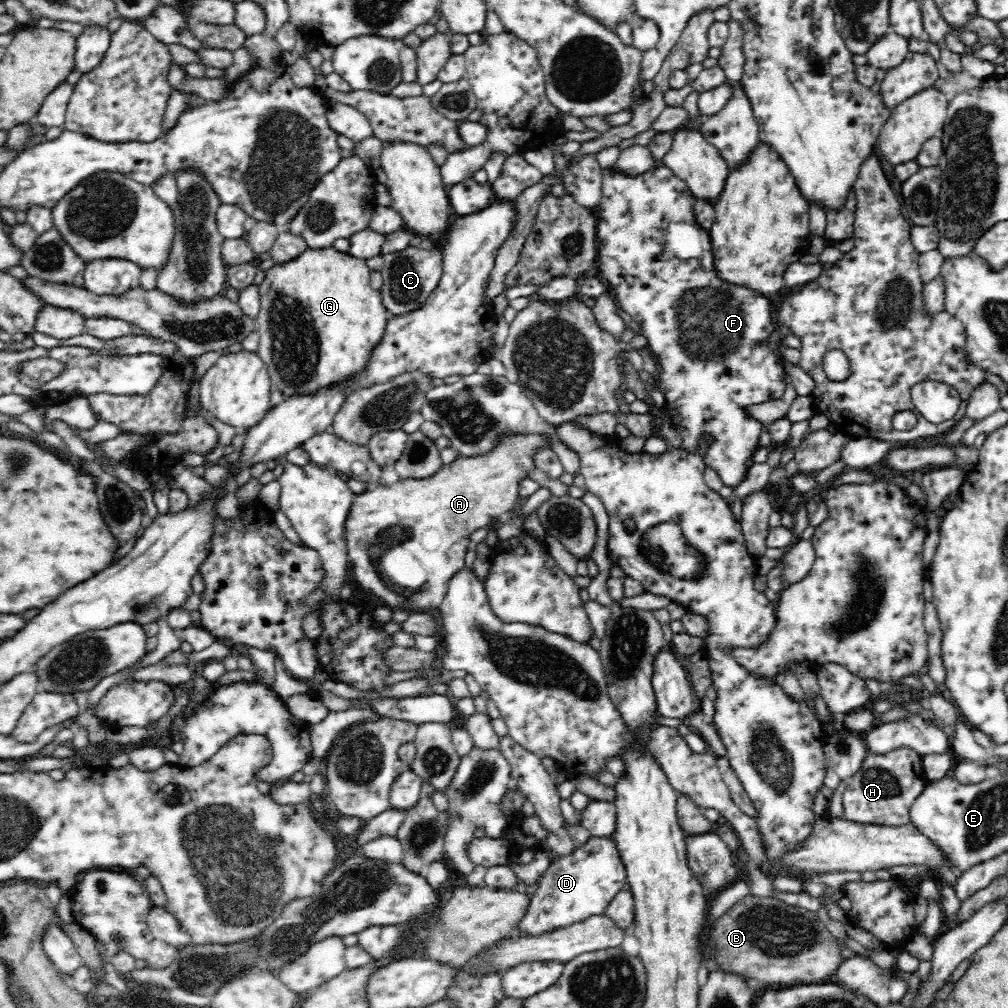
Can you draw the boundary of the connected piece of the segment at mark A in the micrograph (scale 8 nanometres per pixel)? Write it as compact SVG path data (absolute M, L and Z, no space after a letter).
M512 433L497 440L488 453L474 457L458 456L450 466L442 465L434 478L406 478L394 486L380 486L353 498L352 508L345 518L343 538L356 580L365 591L376 595L386 607L395 611L424 612L440 616L452 576L465 567L464 557L468 536L488 524L490 518L511 512L519 497L518 481L527 477L534 454L550 443L540 433Z

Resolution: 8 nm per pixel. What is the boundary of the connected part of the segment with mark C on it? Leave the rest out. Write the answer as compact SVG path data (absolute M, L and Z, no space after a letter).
M410 245L404 250L388 253L380 273L383 278L380 290L383 305L390 312L402 315L418 310L426 303L427 296L435 290L443 274L443 249L441 246Z

